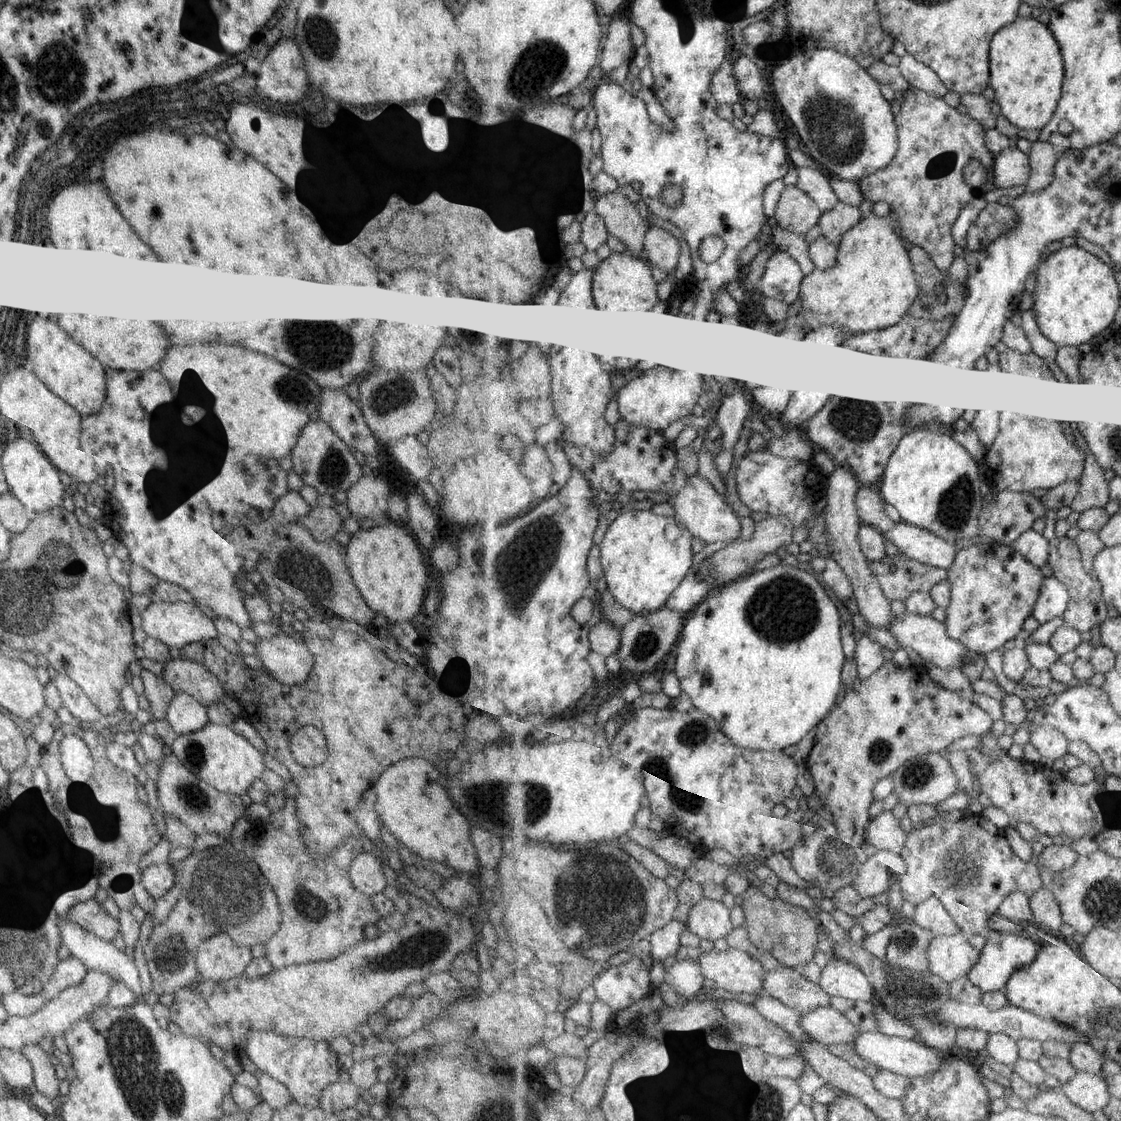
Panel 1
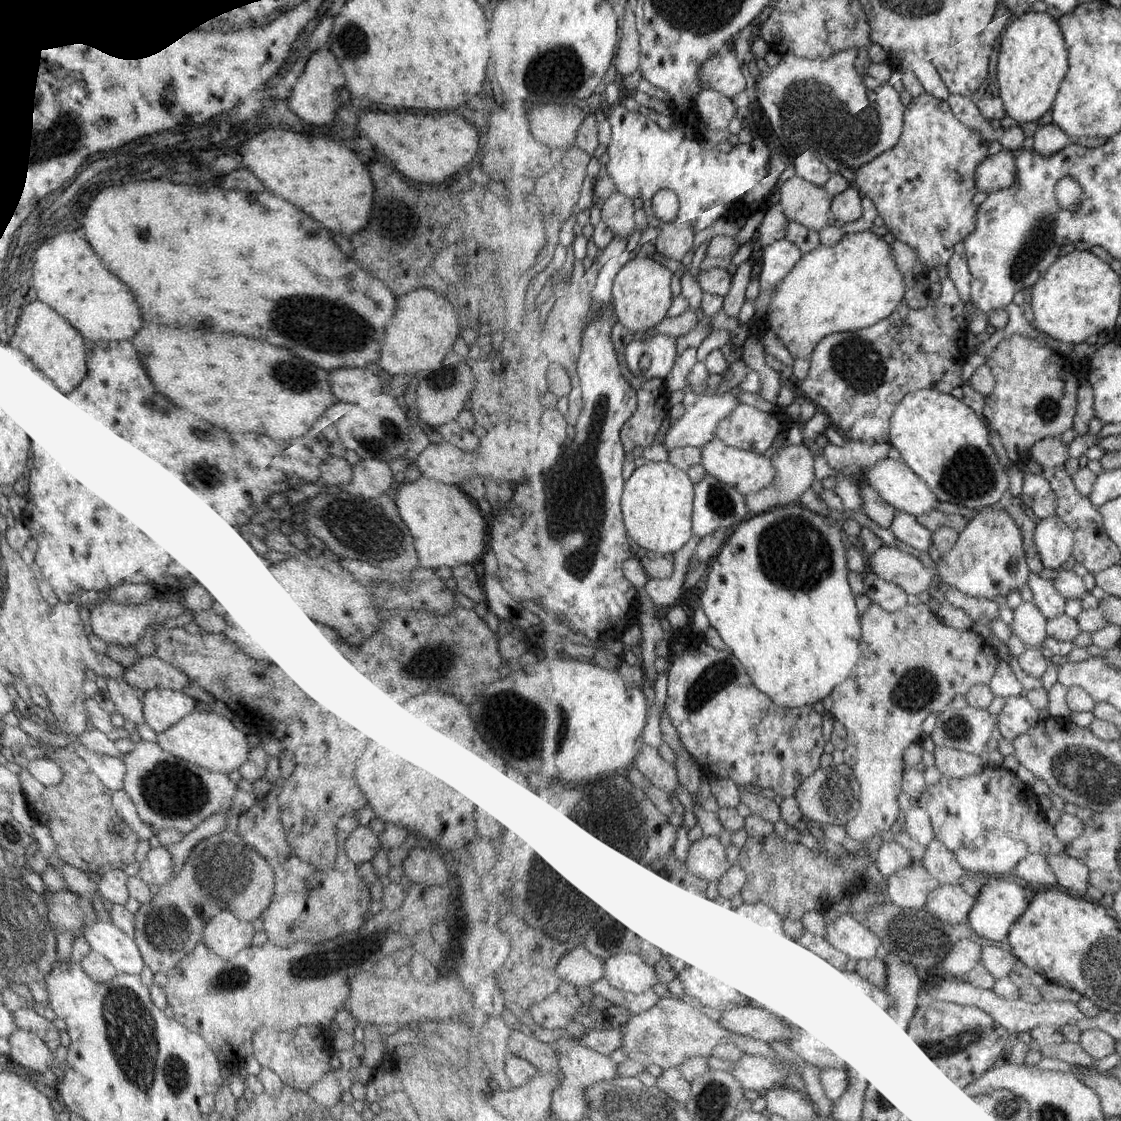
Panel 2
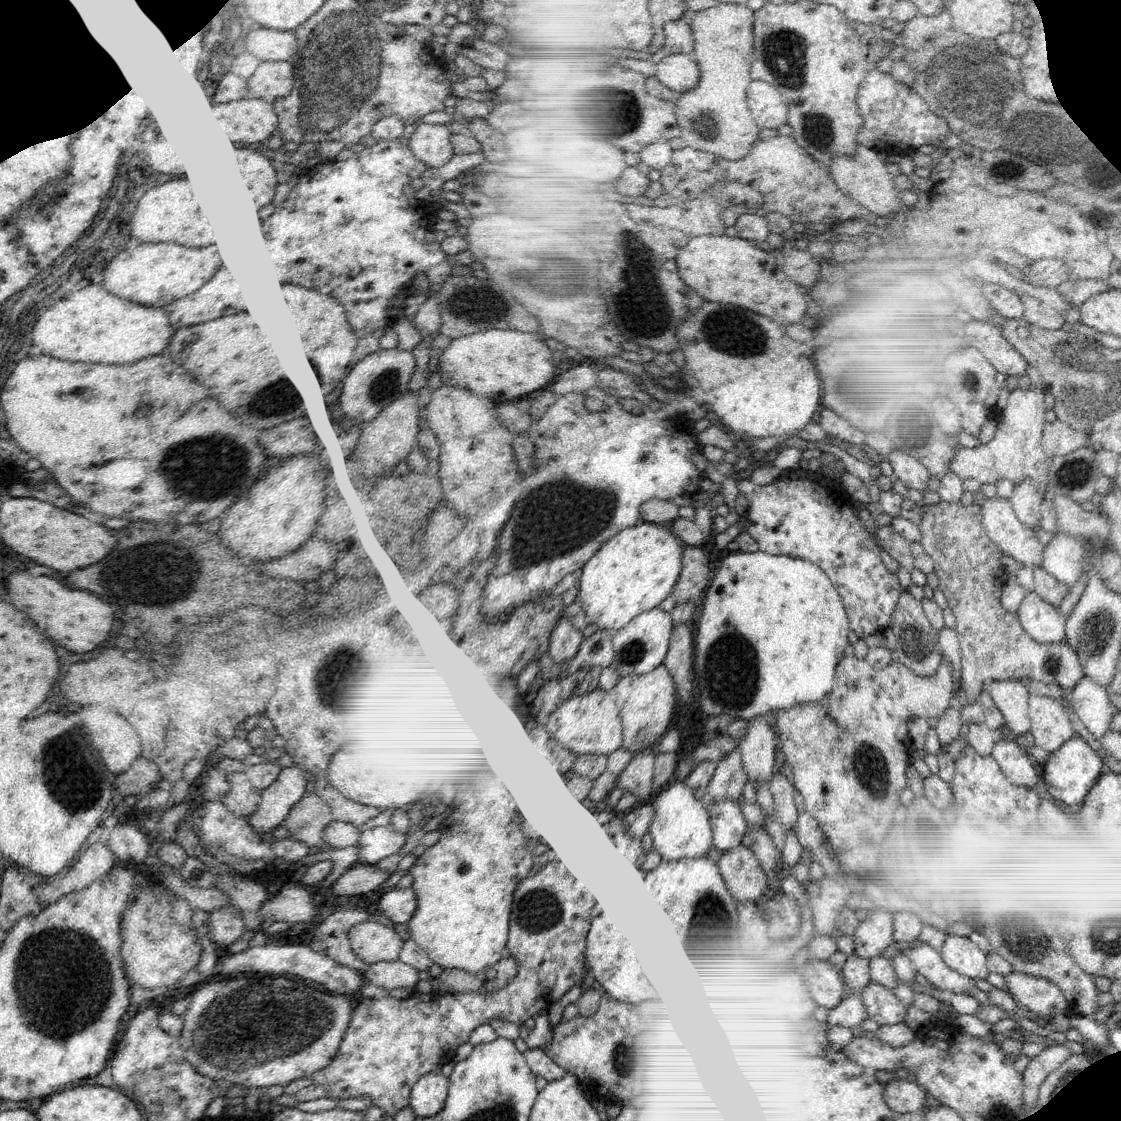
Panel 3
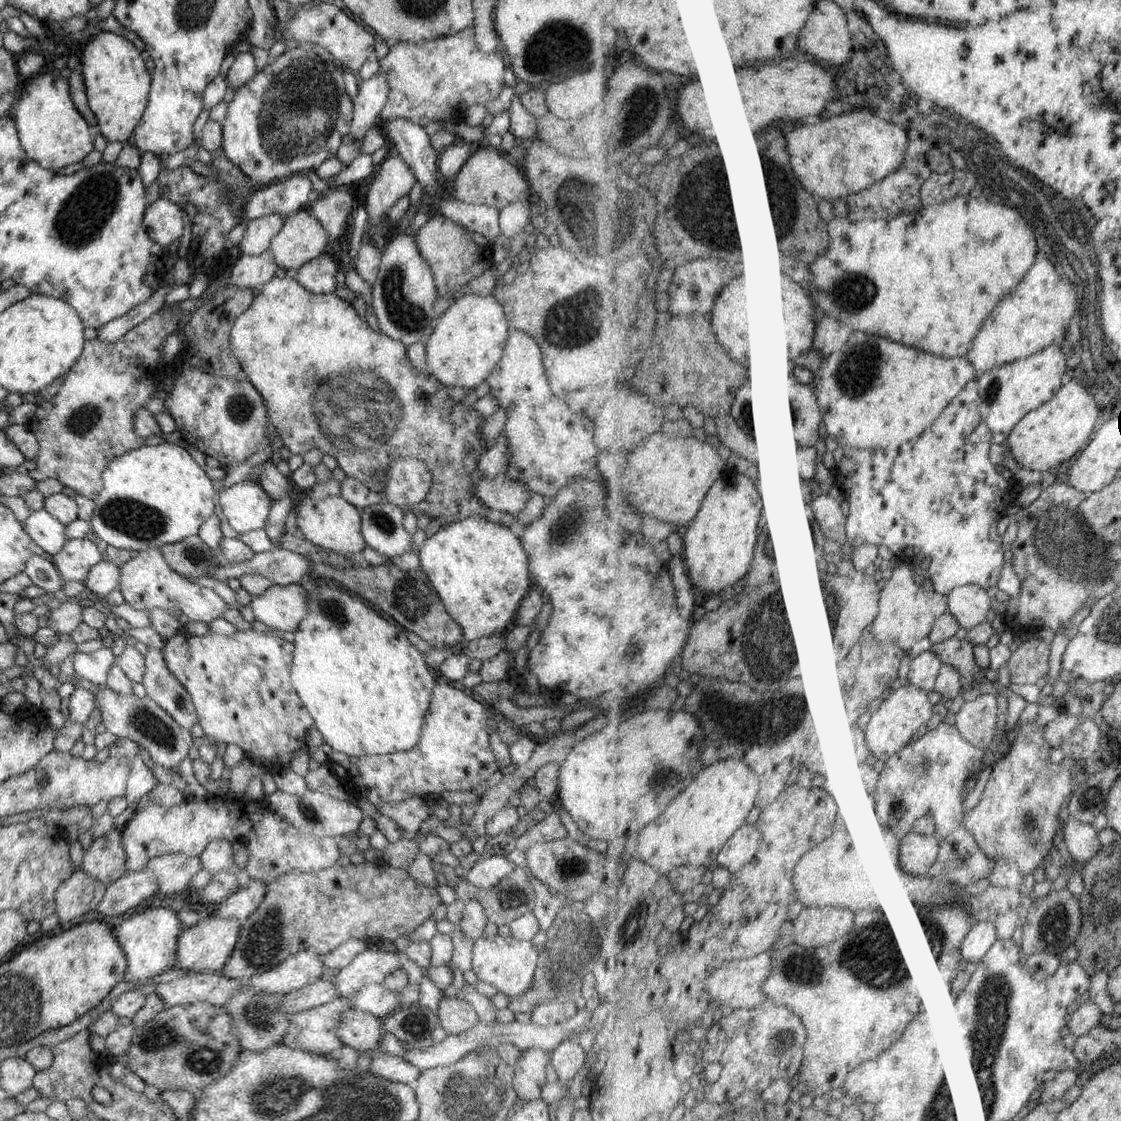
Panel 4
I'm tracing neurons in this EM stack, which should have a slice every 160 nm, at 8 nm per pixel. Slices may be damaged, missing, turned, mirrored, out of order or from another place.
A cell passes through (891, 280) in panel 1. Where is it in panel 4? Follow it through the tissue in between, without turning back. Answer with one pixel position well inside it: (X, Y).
(326, 382)

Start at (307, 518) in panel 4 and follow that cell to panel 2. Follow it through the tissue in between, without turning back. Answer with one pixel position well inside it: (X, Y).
(744, 471)

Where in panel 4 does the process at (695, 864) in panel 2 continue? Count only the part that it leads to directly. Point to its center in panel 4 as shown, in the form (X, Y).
(486, 872)

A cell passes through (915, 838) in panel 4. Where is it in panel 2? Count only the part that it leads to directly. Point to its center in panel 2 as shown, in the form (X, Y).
(156, 867)

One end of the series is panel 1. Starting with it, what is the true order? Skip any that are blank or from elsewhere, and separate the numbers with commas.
1, 2, 3, 4

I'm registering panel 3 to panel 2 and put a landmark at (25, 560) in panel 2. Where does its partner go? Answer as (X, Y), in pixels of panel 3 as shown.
(335, 143)

